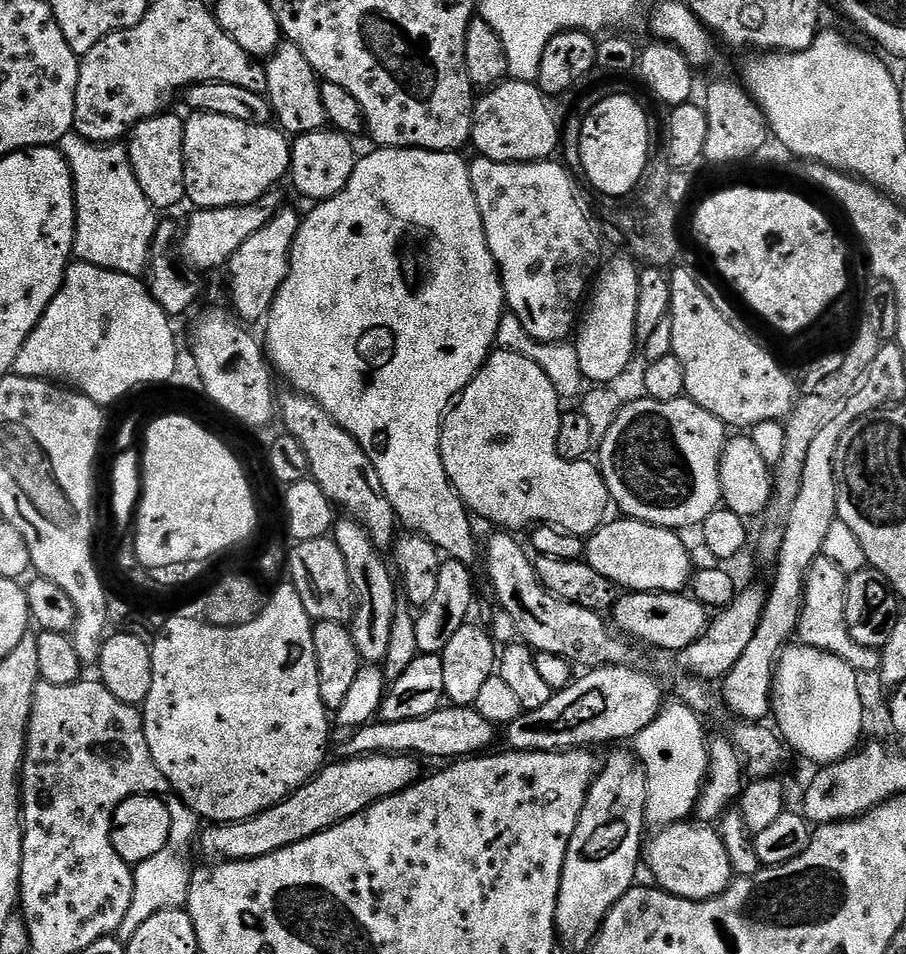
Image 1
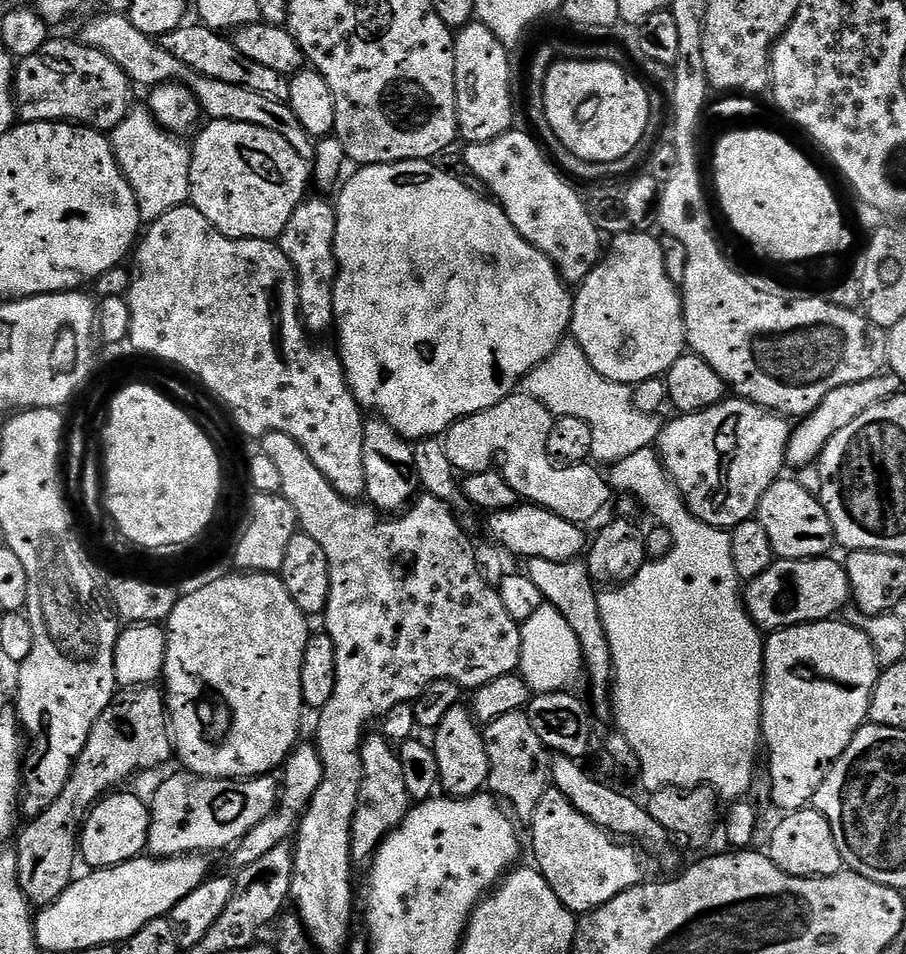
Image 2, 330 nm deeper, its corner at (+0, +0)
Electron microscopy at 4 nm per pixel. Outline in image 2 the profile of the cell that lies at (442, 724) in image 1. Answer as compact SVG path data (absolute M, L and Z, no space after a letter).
M179 771L166 777L150 799L147 851L161 860L231 849L254 826L266 822L280 802L281 781L272 774L250 780L208 780Z

